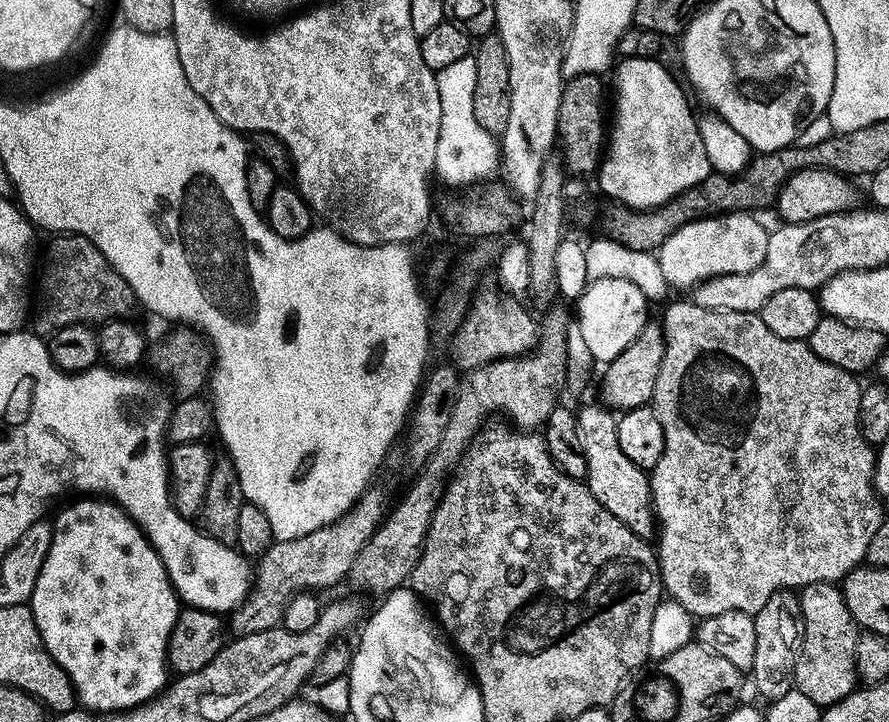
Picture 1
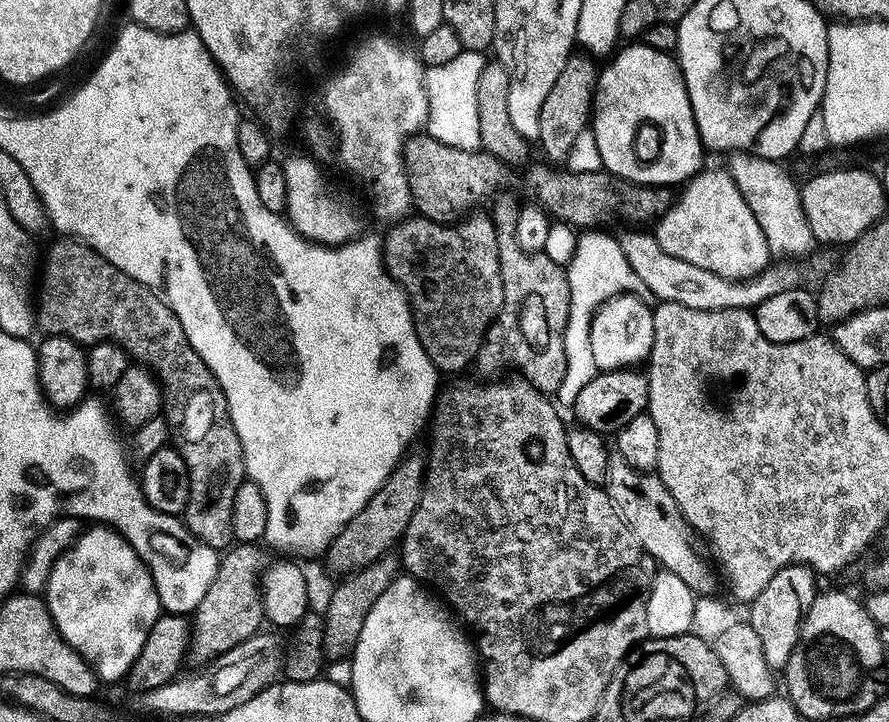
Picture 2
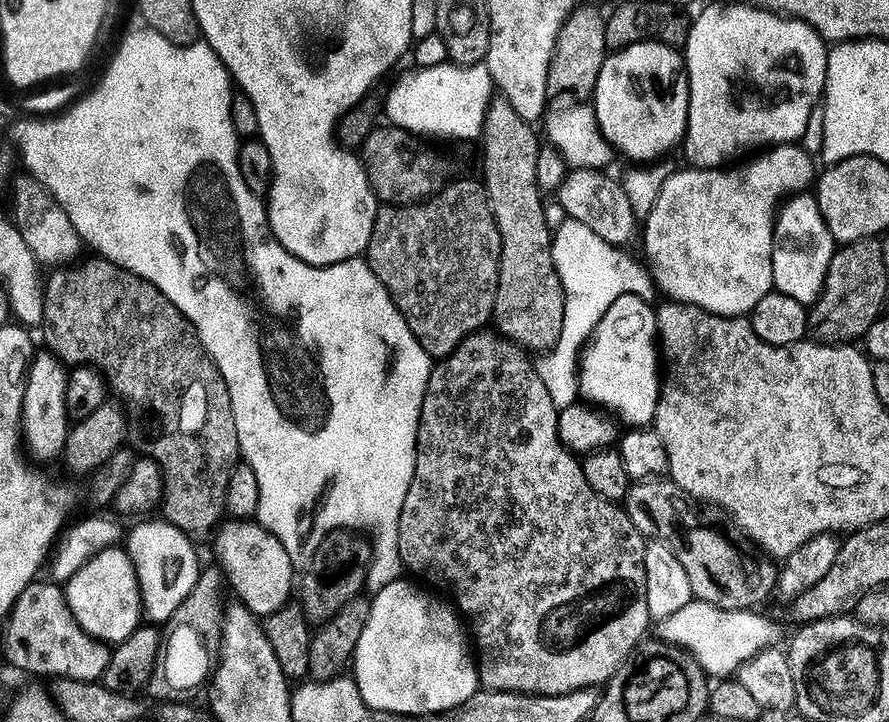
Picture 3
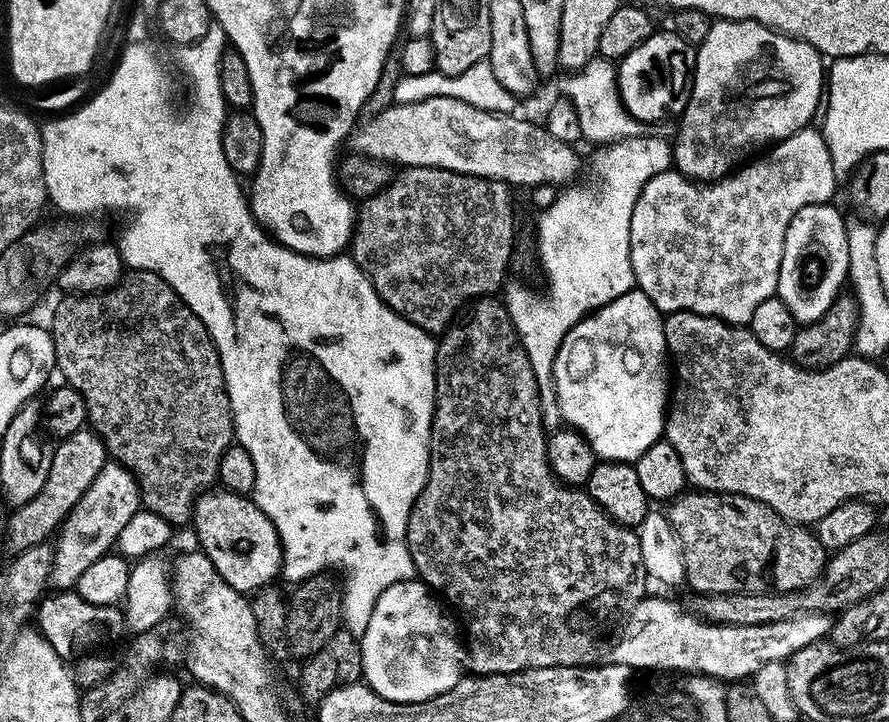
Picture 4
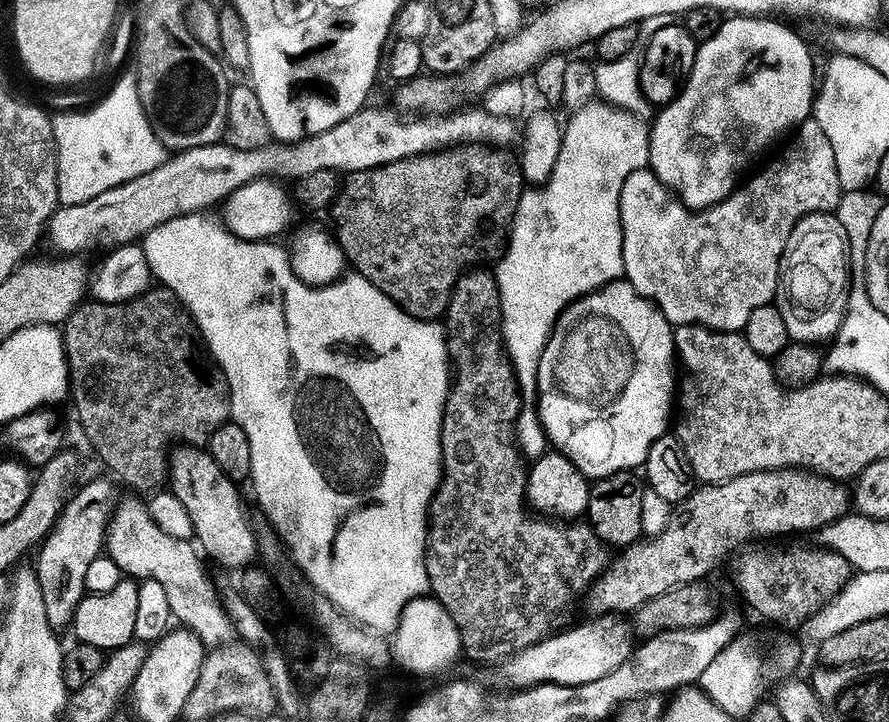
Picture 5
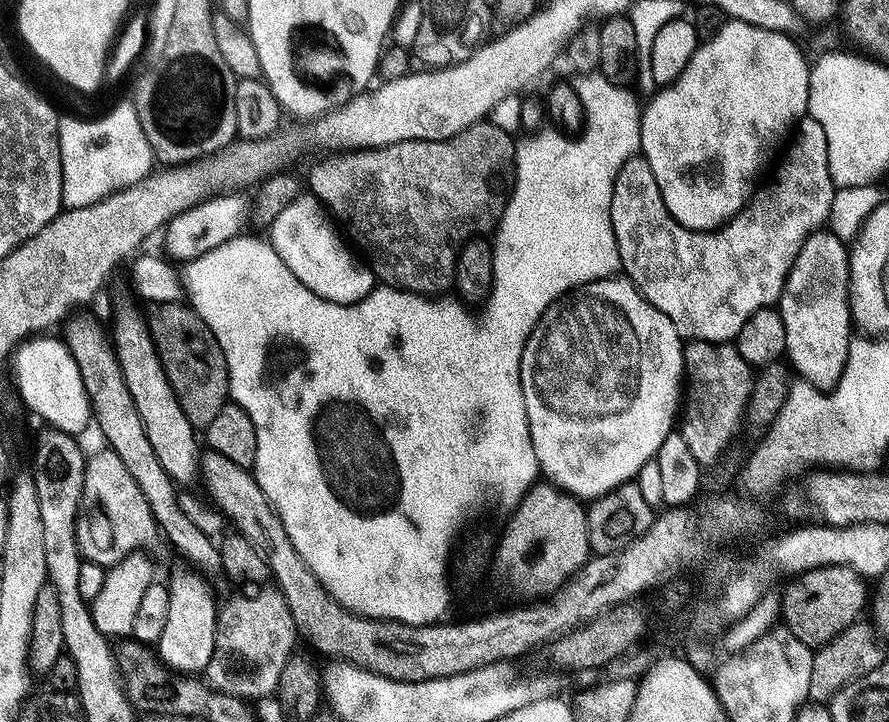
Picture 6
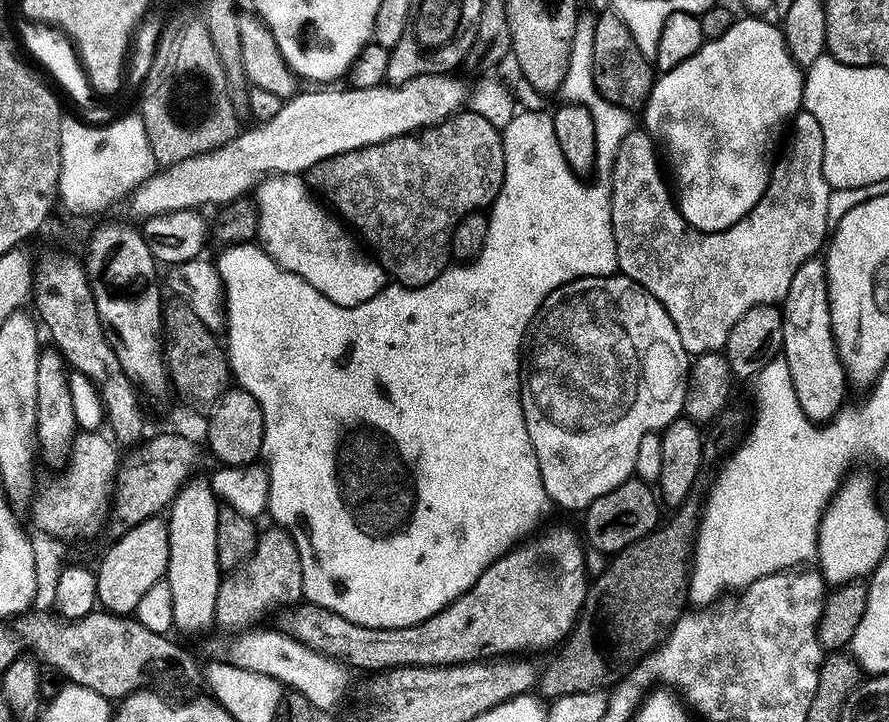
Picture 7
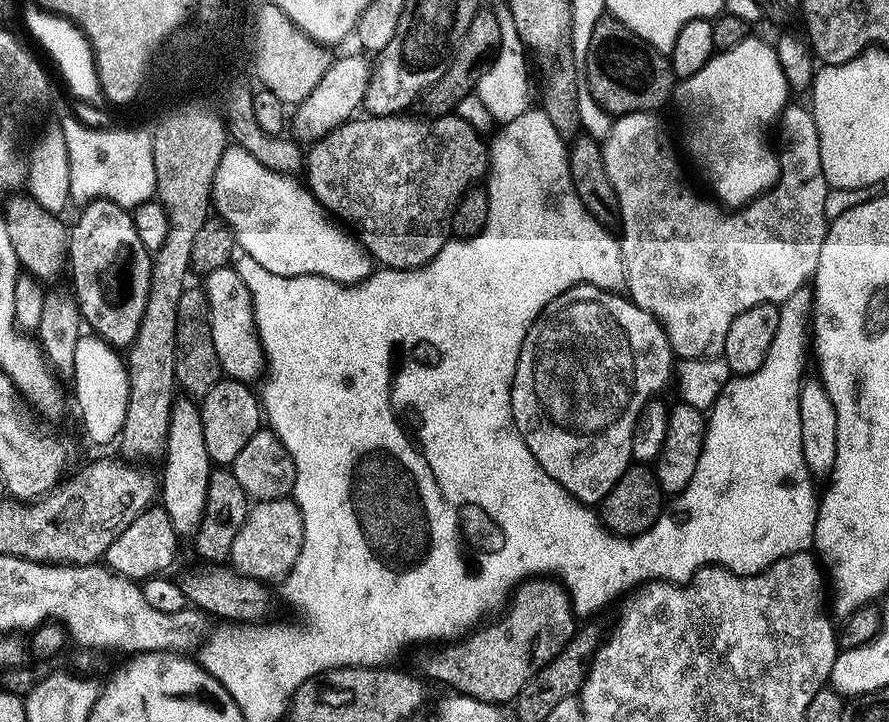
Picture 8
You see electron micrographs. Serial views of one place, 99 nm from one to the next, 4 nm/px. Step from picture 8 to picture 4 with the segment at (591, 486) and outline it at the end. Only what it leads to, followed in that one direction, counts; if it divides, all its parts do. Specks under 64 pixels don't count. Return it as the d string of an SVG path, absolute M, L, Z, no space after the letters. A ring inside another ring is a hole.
M639 290L622 294L605 307L608 312L597 308L600 316L592 312L596 318L592 324L584 324L584 328L574 325L564 336L554 358L551 387L554 392L556 388L559 419L588 441L595 456L604 462L635 462L651 444L664 436L666 409L670 403L670 372L658 361L652 360L648 364L647 360L648 352L652 356L665 355L664 321L654 302L650 302L647 294Z

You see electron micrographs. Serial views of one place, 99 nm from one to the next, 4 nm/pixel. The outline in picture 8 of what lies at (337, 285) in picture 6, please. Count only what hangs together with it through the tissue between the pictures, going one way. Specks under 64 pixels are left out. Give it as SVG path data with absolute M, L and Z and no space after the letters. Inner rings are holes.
M235 144L227 145L218 166L218 180L226 186L213 187L211 205L217 217L231 229L235 245L264 269L276 276L320 276L338 281L345 286L359 284L371 276L374 264L368 250L359 241L342 230L326 215L319 200L296 182L293 175L272 171L262 166L250 152Z

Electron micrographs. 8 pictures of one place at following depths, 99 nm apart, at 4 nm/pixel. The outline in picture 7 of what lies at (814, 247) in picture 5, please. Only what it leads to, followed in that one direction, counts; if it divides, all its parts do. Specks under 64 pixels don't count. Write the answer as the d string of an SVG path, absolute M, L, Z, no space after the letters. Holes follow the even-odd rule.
M813 258L798 266L798 274L794 274L794 282L790 282L790 290L784 295L782 311L782 358L790 366L791 382L794 383L798 404L813 423L827 423L845 403L848 379L844 364L836 352L834 334L830 326L828 275L824 273L823 259Z

